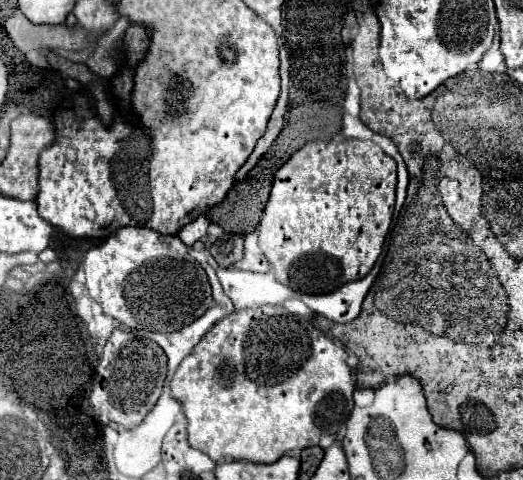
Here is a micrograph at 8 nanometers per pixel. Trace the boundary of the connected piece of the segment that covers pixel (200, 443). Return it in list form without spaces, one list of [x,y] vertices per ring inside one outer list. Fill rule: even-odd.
[[[262,305],[258,309],[242,309],[234,311],[232,315],[220,319],[202,339],[200,343],[192,349],[190,355],[184,357],[184,361],[178,365],[172,381],[170,381],[170,391],[172,397],[182,405],[188,421],[188,441],[194,449],[206,453],[210,459],[234,459],[234,461],[252,461],[252,463],[274,463],[278,461],[286,451],[292,449],[306,449],[312,445],[318,445],[320,437],[326,433],[336,433],[346,421],[348,415],[354,409],[352,401],[352,391],[354,391],[354,381],[352,381],[352,369],[346,363],[348,353],[344,351],[342,345],[336,345],[330,337],[326,337],[320,329],[316,329],[310,321],[300,319],[298,315],[288,313],[282,307],[274,305]]]

